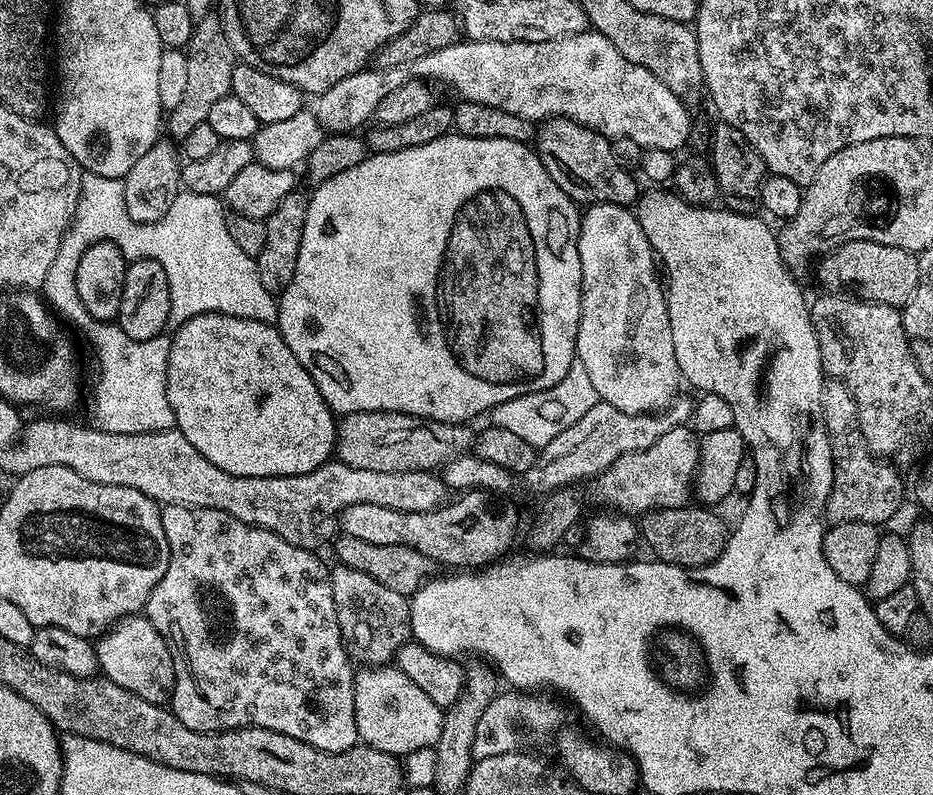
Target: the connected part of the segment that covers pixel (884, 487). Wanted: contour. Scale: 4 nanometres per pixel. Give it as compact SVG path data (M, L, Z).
M825 379L822 386L822 414L832 447L832 489L826 509L827 519L832 522L858 522L861 520L867 524L884 526L884 523L899 510L900 503L904 500L904 480L900 477L899 470L894 465L887 464L884 461L887 459L881 458L873 452L871 446L866 442L858 422L856 403L843 380Z

